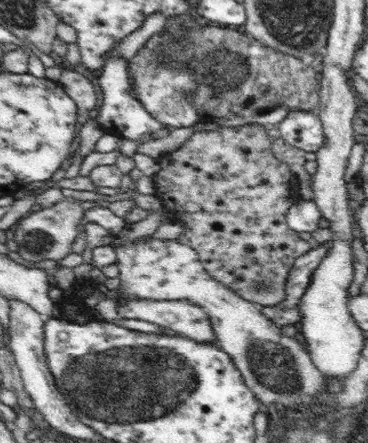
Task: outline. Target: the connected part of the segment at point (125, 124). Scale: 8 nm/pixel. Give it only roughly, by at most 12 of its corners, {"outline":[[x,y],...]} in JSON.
{"outline":[[128,60],[104,61],[98,83],[104,133],[139,140],[167,129],[131,97]]}

